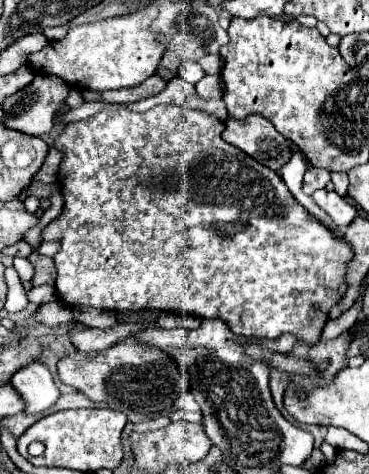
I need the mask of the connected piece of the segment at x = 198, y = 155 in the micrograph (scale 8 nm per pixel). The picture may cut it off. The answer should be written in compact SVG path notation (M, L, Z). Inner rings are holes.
M117 103L103 107L99 113L95 113L89 119L65 125L65 131L55 141L55 147L63 155L57 179L61 185L65 207L63 207L63 213L53 223L49 223L49 227L45 227L43 231L45 241L61 241L61 249L53 257L57 265L55 291L61 301L65 301L67 305L91 305L91 307L107 309L107 311L141 311L141 309L183 311L201 319L219 319L225 325L229 325L229 329L237 335L275 339L281 333L297 333L301 341L307 341L309 345L317 343L321 327L325 325L327 309L331 309L347 289L345 269L353 257L353 251L343 237L333 235L325 225L313 219L293 199L293 195L289 193L289 189L285 187L285 183L275 171L265 169L265 165L241 153L241 149L225 143L221 139L223 129L225 125L221 119L199 109L185 109L179 105L155 105L153 109L145 113L137 113ZM175 155L185 157L183 169L179 161L173 159ZM313 305L321 305L323 311L321 313L313 311Z

